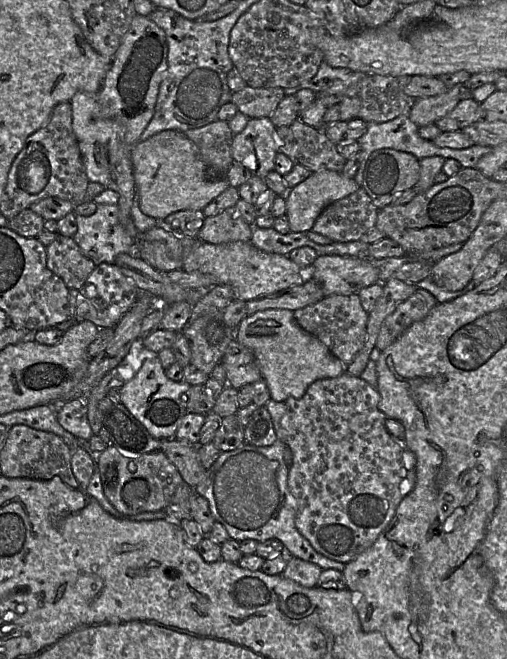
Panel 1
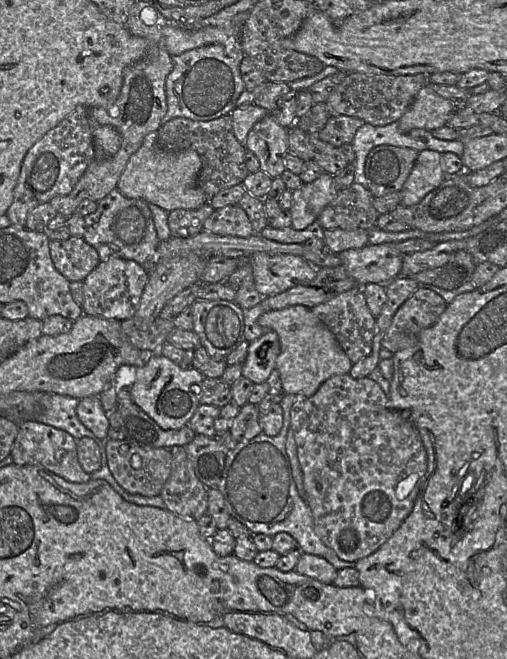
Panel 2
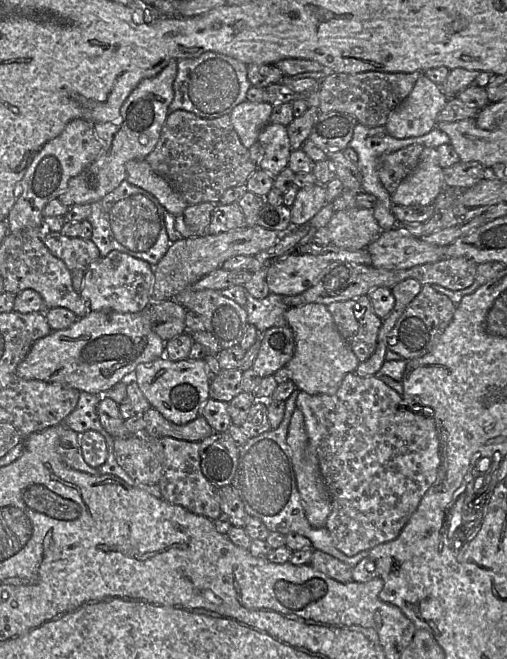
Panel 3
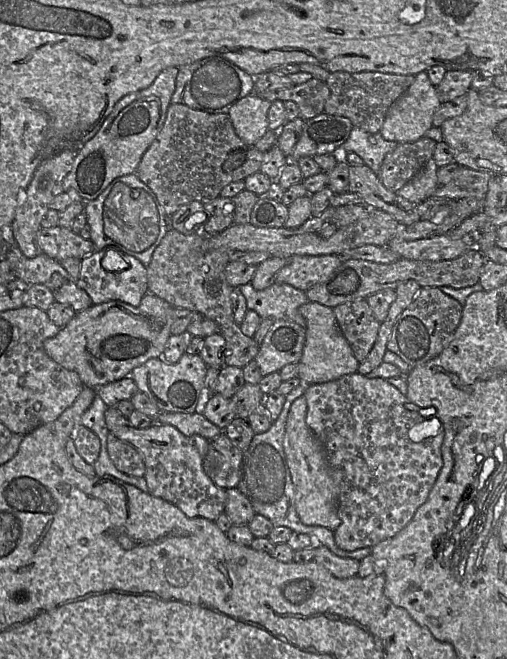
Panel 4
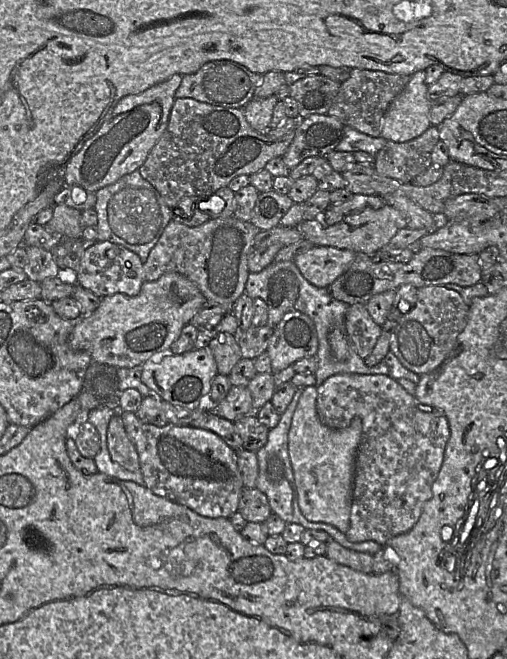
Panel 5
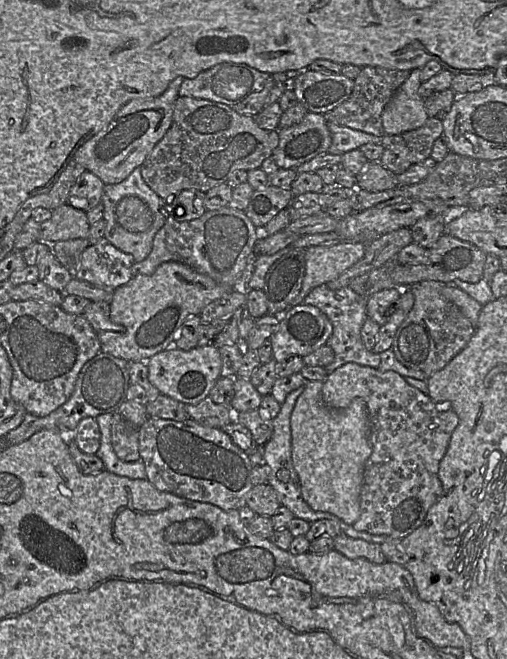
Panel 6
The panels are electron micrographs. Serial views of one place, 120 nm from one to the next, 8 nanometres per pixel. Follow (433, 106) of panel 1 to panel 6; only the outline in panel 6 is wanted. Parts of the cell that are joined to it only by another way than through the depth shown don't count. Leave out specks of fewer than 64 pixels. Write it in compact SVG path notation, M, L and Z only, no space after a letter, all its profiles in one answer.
M421 69L410 71L408 79L396 91L382 114L382 126L387 135L401 134L425 124L428 115L419 94Z

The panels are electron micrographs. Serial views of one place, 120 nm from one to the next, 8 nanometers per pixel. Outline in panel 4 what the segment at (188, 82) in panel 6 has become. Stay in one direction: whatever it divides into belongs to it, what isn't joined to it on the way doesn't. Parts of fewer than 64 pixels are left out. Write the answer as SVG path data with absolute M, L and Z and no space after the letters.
M220 56L203 58L178 69L172 104L180 103L209 114L221 114L228 113L237 102L254 93L255 77Z

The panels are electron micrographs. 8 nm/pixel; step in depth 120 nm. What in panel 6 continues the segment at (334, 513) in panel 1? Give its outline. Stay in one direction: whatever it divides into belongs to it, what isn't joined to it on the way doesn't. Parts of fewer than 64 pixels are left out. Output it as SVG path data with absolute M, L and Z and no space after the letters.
M347 363L329 374L323 381L322 400L328 407L343 409L355 398L362 398L367 405L372 453L364 469L360 515L352 526L357 531L402 540L421 526L429 509L442 495L439 465L459 418L451 409L450 402L435 403L427 394L410 386L403 376L394 371L381 372L377 368Z

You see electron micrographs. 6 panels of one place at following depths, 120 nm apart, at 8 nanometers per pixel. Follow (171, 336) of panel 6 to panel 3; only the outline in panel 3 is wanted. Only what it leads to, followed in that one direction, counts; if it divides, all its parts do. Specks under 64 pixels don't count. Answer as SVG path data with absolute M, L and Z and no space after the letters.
M146 307L139 312L121 313L116 311L89 311L78 318L69 328L51 331L38 339L27 356L18 364L16 375L24 380L40 380L58 383L92 394L102 394L122 378L134 371L141 363L149 363L164 356L165 342L158 336L151 323L151 316Z

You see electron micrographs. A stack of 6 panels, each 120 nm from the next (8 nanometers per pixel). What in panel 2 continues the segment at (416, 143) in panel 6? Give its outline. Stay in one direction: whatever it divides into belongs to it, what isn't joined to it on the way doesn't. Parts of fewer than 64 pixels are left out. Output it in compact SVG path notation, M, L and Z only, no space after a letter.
M380 145L371 149L365 164L367 189L374 197L401 191L418 153L412 148L392 145Z

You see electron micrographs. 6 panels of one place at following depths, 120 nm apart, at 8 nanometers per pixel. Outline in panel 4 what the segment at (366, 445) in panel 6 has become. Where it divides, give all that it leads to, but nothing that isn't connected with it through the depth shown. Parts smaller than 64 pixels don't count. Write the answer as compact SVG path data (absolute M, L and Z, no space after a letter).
M304 395L298 397L288 413L283 450L295 490L295 506L303 524L322 526L335 531L341 523L338 515L339 472L329 464L325 449L306 424L307 404Z

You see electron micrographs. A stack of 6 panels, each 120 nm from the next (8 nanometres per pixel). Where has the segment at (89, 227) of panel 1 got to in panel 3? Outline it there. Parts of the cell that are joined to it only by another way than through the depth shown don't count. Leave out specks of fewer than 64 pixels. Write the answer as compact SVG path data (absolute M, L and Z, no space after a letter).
M126 179L101 200L90 204L87 220L92 226L90 240L97 246L101 257L118 250L142 259L154 268L171 244L165 228L163 207L151 193Z

